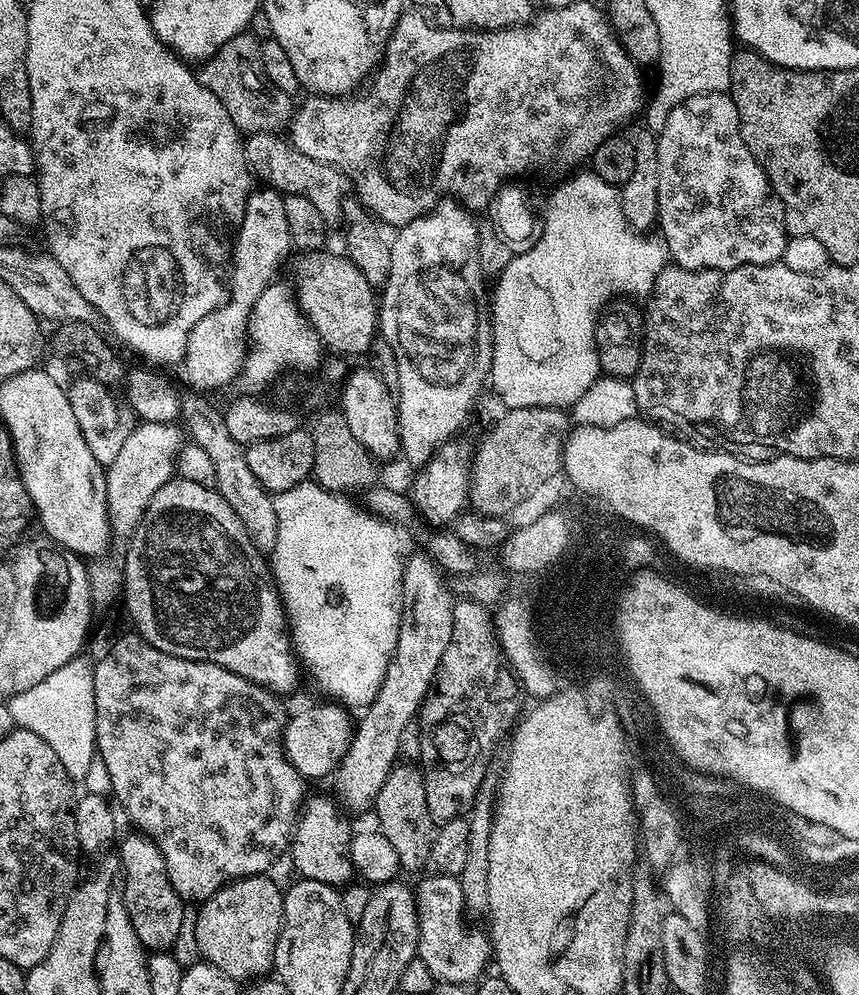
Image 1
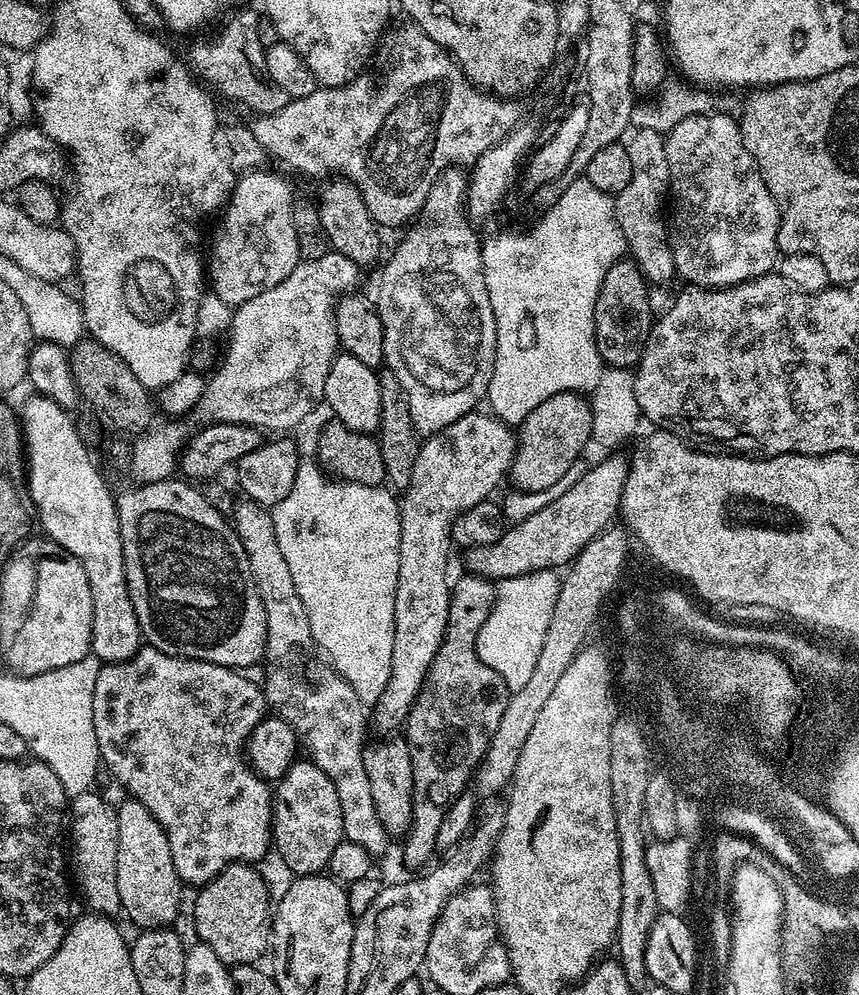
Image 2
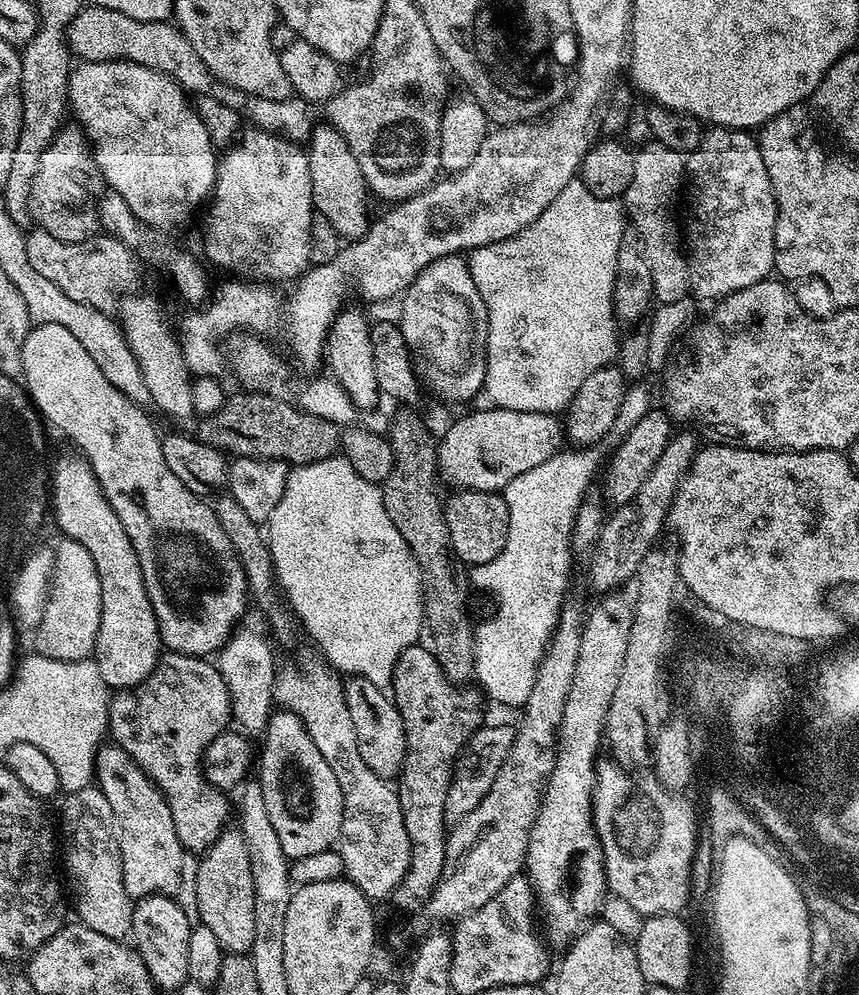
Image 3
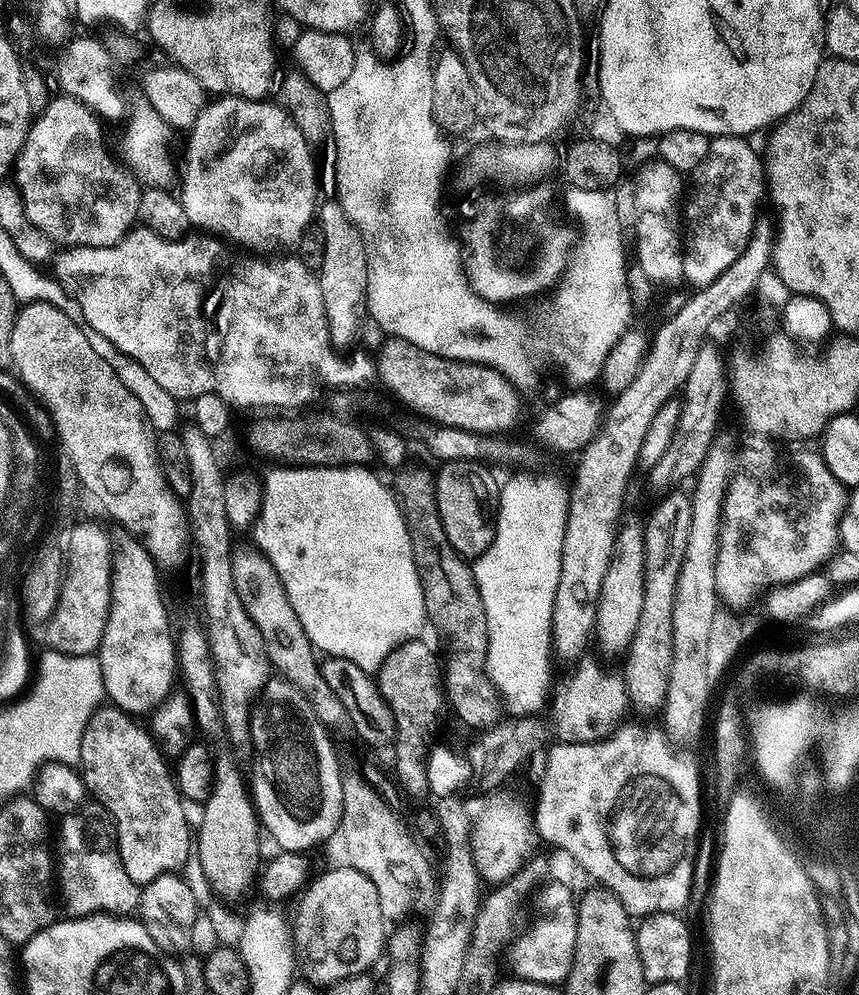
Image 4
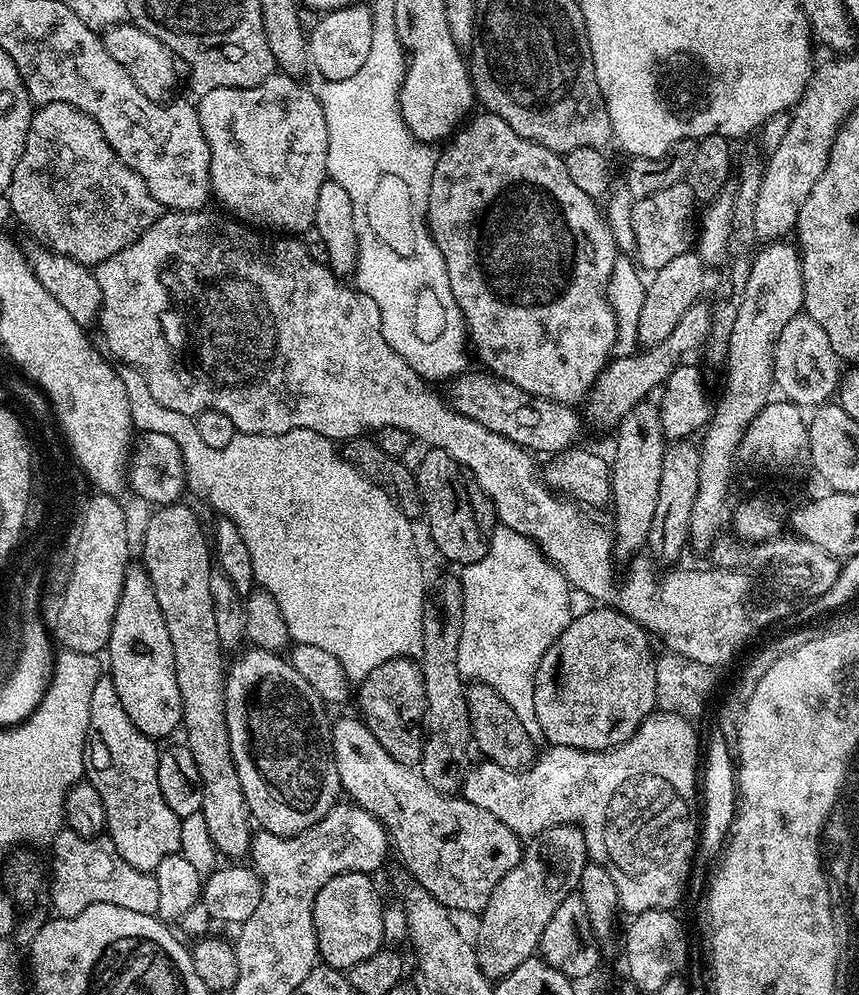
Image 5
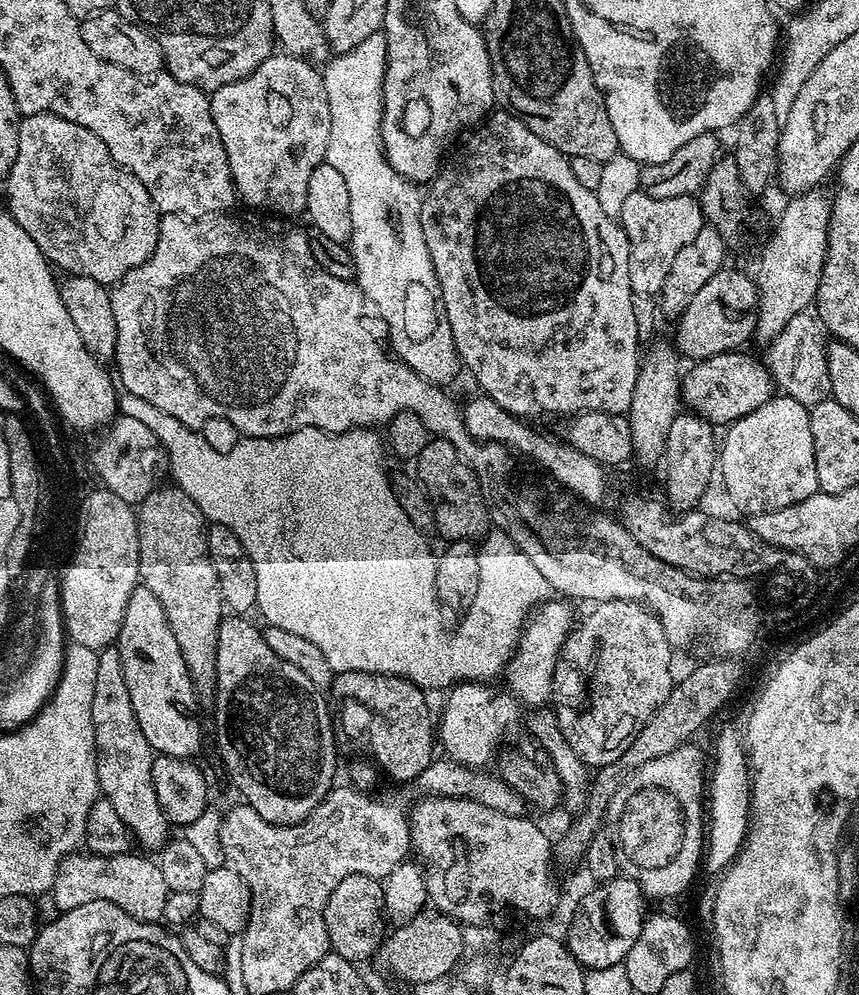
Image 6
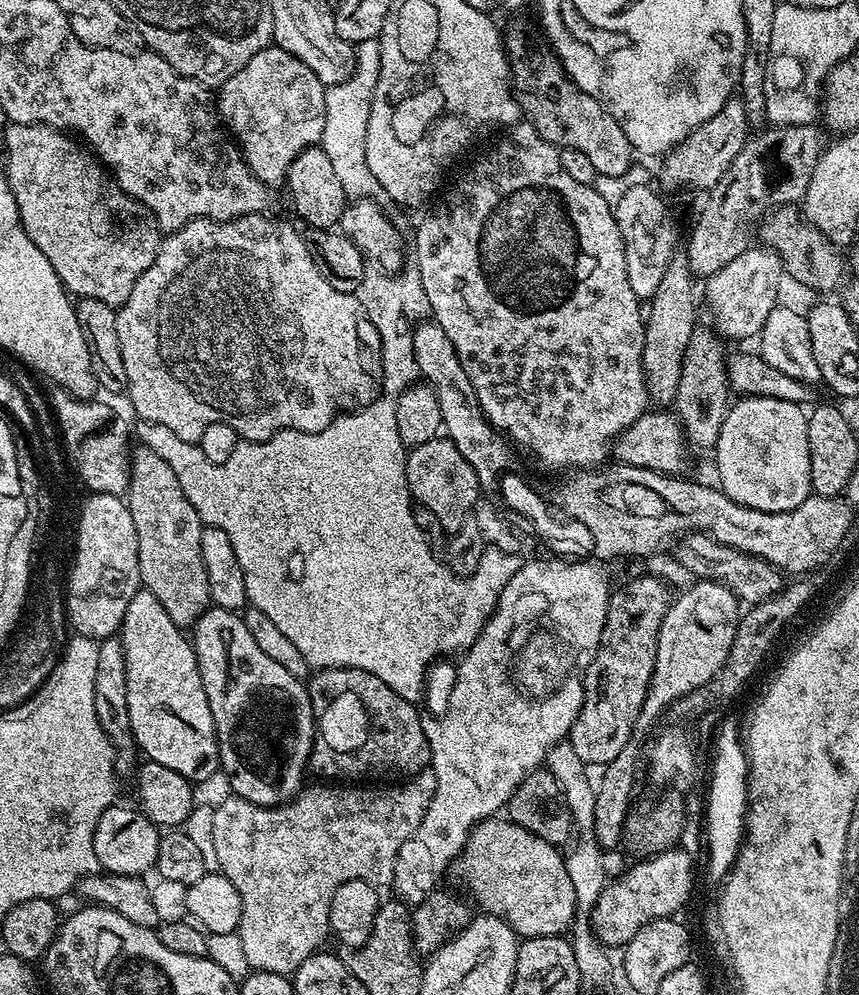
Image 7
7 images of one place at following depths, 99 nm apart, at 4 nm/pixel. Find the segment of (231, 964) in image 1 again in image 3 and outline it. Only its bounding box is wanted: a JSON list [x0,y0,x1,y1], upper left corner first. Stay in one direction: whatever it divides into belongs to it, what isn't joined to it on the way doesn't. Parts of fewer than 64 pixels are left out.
[194,830,255,953]

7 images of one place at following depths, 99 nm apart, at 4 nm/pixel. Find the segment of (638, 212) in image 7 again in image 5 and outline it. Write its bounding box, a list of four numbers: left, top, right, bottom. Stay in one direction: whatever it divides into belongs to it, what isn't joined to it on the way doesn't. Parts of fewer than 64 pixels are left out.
[631,183,698,274]

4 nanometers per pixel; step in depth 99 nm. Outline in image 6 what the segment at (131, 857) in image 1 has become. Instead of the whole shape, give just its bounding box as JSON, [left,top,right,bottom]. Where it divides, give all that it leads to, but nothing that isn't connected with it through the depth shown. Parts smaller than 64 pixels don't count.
[92,647,170,850]

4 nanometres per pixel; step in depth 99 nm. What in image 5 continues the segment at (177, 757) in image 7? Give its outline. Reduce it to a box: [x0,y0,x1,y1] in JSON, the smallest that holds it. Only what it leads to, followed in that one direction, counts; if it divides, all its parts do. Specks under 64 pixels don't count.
[106,563,184,738]

